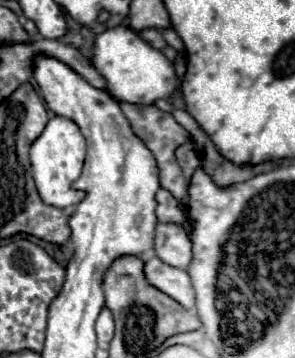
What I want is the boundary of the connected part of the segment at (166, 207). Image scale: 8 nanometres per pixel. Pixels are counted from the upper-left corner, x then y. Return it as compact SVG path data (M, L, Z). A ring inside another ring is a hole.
M160 189L156 193L156 201L158 201L158 209L156 209L156 217L160 223L182 223L184 221L184 211L180 207L180 203L176 201L176 197L172 197L172 193L168 193L168 189Z

